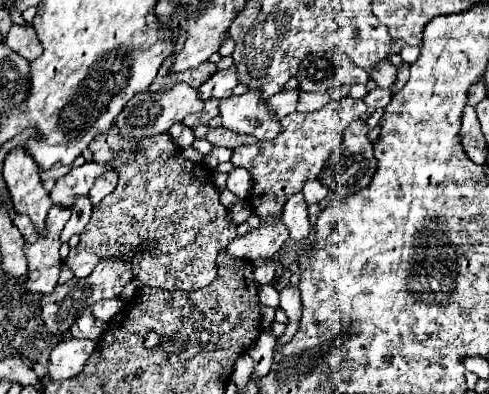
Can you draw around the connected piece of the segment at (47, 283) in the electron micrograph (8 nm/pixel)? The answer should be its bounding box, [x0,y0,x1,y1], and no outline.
[24,208,70,294]

